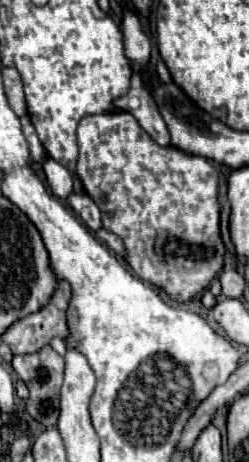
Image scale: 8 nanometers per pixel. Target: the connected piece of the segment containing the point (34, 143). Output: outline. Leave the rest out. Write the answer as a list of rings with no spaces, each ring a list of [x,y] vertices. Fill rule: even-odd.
[[[22,116],[20,122],[22,122],[22,132],[26,132],[26,140],[28,140],[28,146],[30,146],[32,160],[34,160],[34,162],[44,160],[44,158],[46,158],[46,150],[44,150],[42,142],[38,140],[38,134],[36,134],[36,130],[34,130],[34,126],[32,126],[32,122],[30,122],[30,118],[28,118],[28,116]]]

